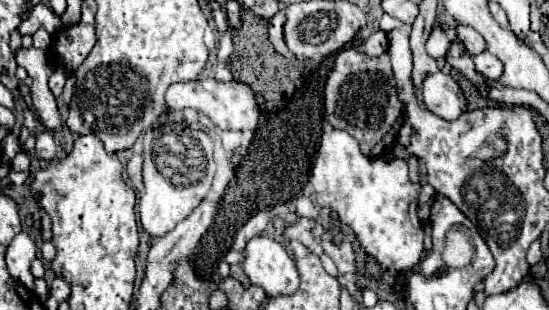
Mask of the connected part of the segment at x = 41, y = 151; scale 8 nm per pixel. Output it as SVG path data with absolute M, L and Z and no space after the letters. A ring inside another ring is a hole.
M47 130L41 132L41 134L37 136L37 148L35 148L37 156L43 158L43 160L51 160L51 158L55 156L55 150L57 150L57 146L55 146L53 134L47 132Z

